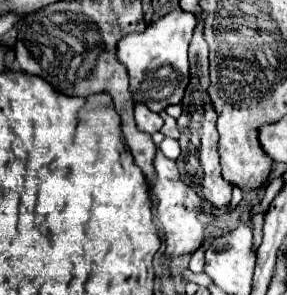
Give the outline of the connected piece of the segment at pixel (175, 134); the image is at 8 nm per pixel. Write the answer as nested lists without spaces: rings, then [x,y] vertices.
[[[164,111],[160,113],[162,115],[162,119],[164,119],[164,125],[162,125],[162,133],[166,135],[166,137],[172,137],[172,139],[178,139],[180,137],[180,131],[178,131],[178,127],[176,127],[176,119],[172,119],[170,115],[166,115]]]

